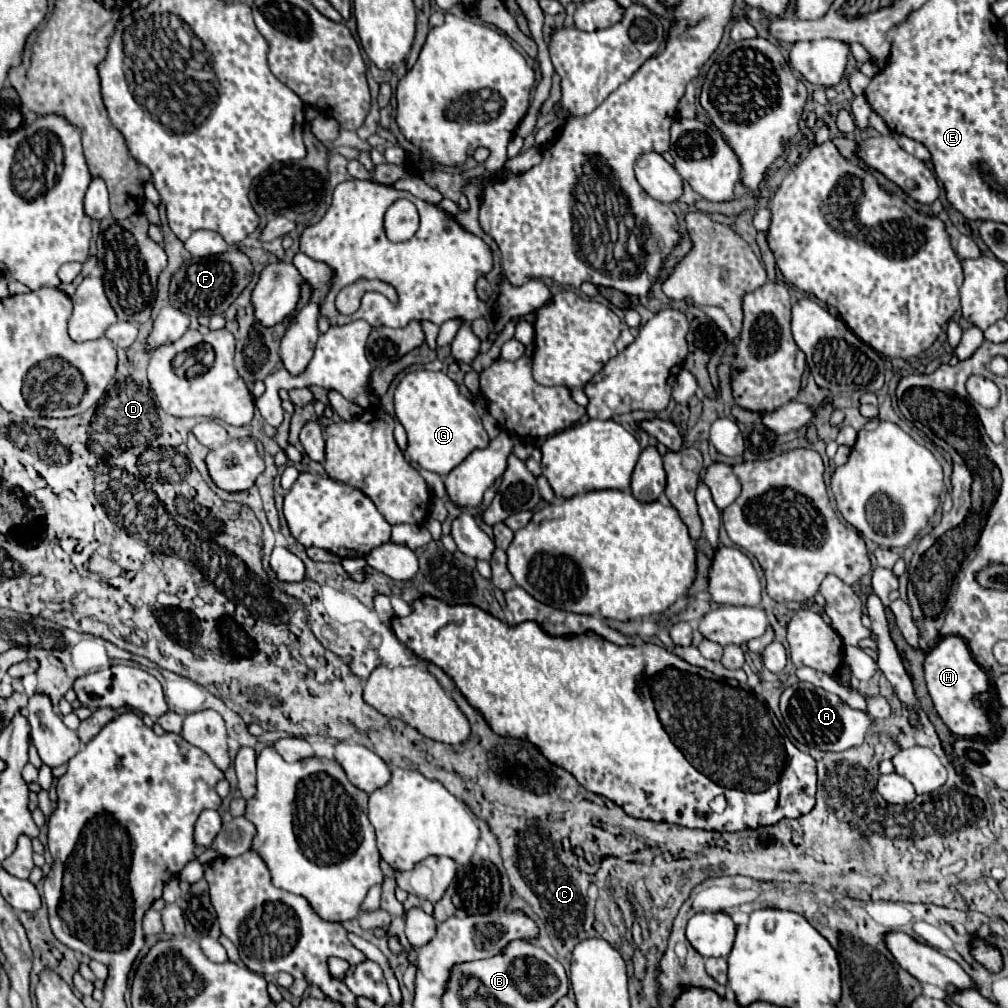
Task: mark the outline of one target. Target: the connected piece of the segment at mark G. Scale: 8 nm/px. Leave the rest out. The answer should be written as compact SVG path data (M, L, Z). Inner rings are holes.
M442 371L408 373L396 389L394 405L396 417L408 433L408 457L422 469L434 471L442 477L460 465L472 451L486 449L490 443L474 403L466 399L458 385Z

